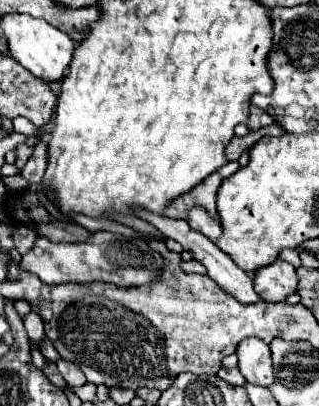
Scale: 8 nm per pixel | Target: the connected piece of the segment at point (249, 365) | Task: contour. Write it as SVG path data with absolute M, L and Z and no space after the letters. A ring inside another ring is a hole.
M247 338L237 346L239 370L247 382L257 386L273 384L271 370L271 348L261 338Z

